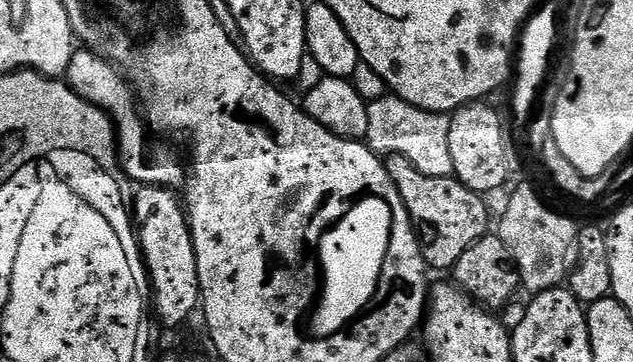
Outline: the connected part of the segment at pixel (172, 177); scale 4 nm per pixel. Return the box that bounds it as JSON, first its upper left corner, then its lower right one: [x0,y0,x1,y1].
[67,48,186,191]

